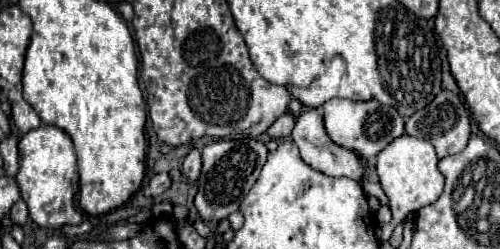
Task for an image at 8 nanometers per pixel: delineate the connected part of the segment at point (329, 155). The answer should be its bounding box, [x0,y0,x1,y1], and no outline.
[292,109,364,181]

